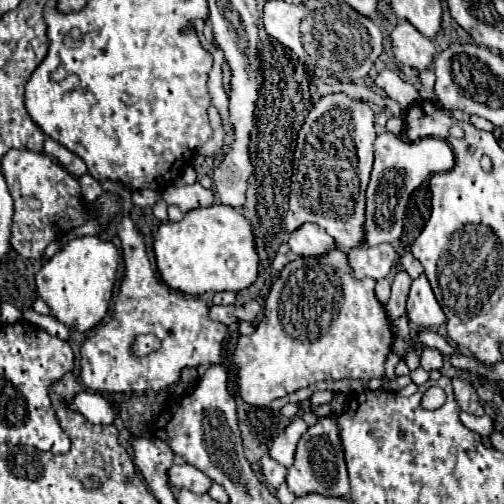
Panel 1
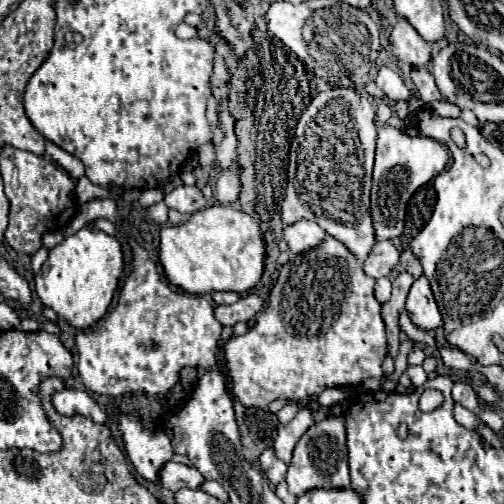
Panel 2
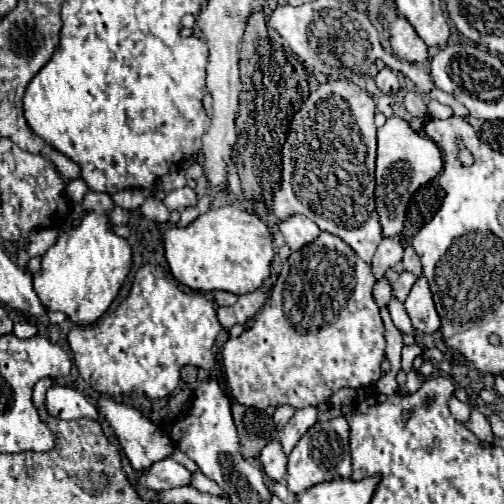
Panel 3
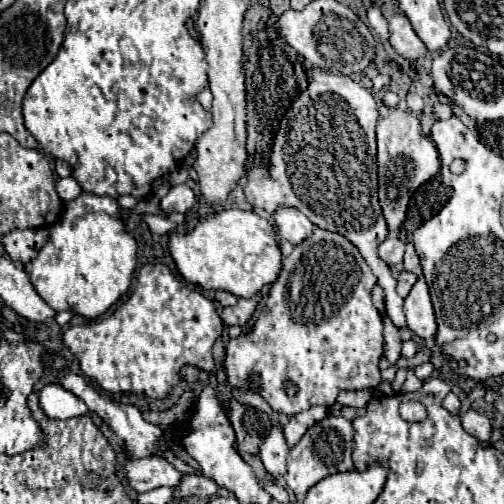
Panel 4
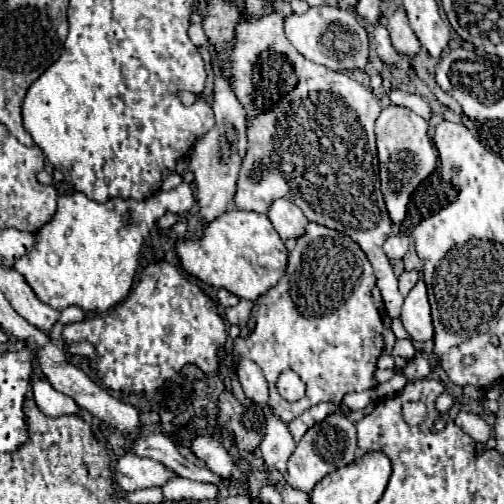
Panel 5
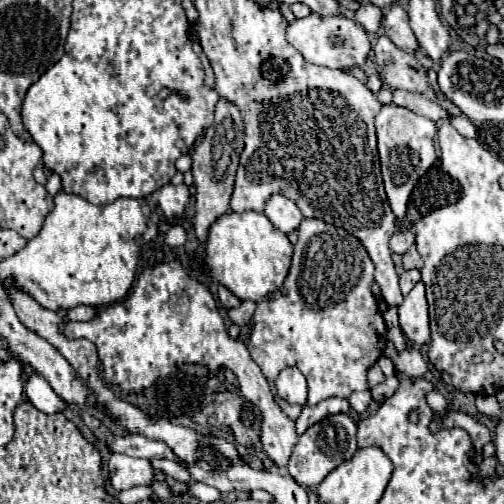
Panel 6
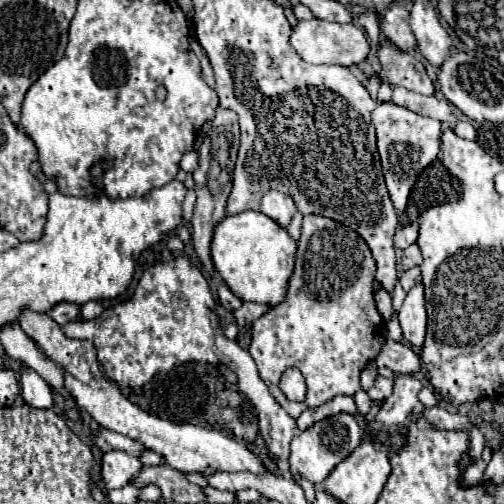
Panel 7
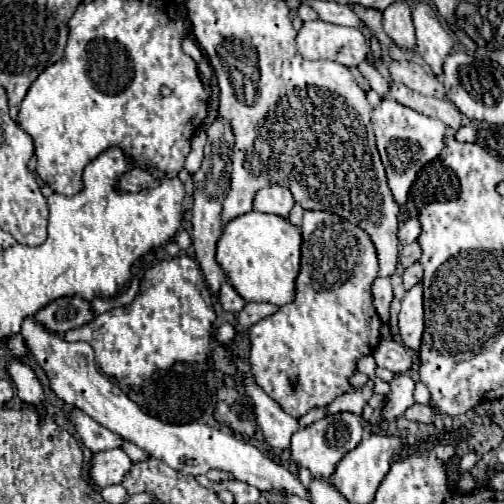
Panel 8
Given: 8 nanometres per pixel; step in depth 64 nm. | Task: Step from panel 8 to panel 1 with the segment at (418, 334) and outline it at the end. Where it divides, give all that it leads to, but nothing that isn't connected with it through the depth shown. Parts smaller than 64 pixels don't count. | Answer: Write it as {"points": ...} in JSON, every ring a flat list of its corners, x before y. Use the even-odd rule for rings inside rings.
{"points":[[422,274,416,280,412,280,410,296,408,296,408,318,414,326,424,328,438,328,446,322,446,316,428,284,428,278]]}

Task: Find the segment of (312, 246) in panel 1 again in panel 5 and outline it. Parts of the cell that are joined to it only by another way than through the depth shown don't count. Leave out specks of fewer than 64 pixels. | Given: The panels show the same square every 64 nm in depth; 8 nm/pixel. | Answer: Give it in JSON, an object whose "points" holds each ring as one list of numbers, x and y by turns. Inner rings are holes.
{"points":[[286,198,274,200,272,208,268,210,268,218,272,220,272,224,282,240,300,238,308,224,308,218,302,214,302,210]]}

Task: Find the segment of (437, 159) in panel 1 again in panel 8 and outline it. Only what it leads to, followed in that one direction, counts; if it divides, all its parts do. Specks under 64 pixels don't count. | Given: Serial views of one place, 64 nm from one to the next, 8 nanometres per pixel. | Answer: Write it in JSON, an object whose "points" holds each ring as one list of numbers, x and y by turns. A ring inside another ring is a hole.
{"points":[[384,98,372,110,372,126,374,126,374,134,376,134,376,142,378,142,378,152,382,156,382,164,386,168,390,192,392,192,396,204,404,206,406,198,408,198,408,190,410,190,416,174,420,172,420,168,424,164,428,164,430,160,438,158,438,154,442,152,446,124,436,118,418,114,418,112,398,104,392,98]]}

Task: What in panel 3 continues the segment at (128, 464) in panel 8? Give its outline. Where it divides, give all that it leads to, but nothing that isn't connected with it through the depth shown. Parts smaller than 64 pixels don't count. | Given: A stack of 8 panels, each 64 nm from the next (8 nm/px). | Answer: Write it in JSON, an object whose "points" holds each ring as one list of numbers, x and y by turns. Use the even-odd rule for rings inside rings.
{"points":[[164,458,148,472,140,472,140,482,150,490,172,490,180,486,188,486,192,482,192,472,188,472,182,464,172,458]]}

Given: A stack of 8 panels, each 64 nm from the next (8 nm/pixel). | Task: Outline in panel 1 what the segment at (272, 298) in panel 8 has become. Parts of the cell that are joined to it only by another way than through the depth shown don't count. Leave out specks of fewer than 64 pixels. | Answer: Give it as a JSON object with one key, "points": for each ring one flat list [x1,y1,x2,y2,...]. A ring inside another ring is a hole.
{"points":[[224,204,194,208,180,222,162,222,154,236,154,256,166,286,190,296,206,292,238,292,254,284,258,276,258,254,250,222,240,210]]}

